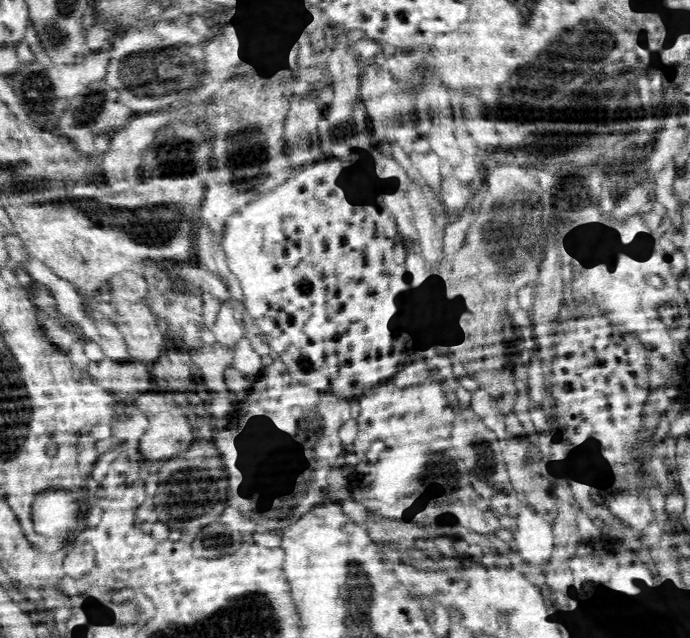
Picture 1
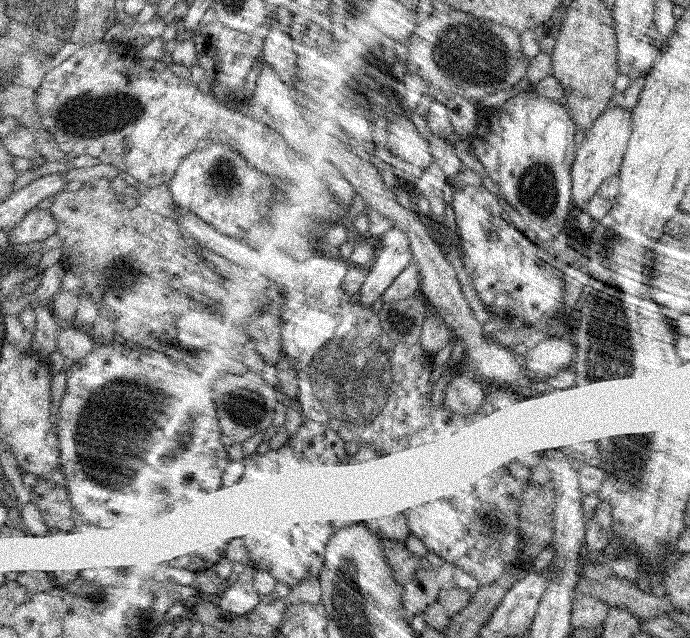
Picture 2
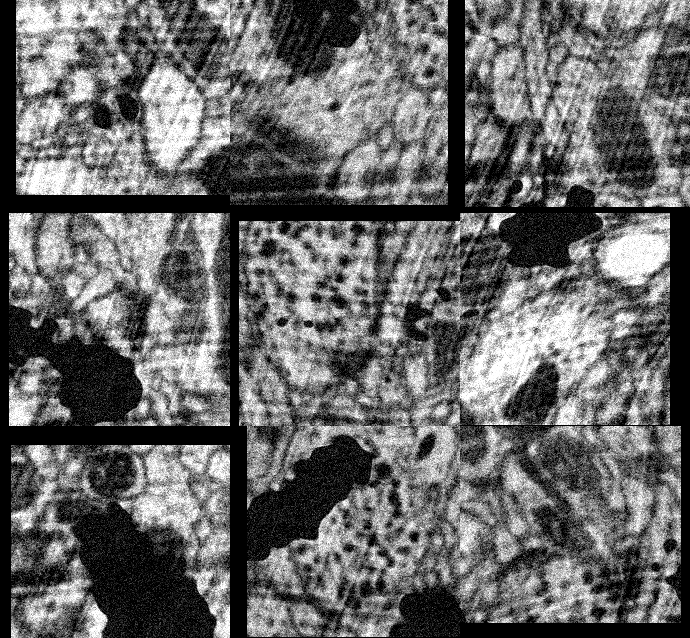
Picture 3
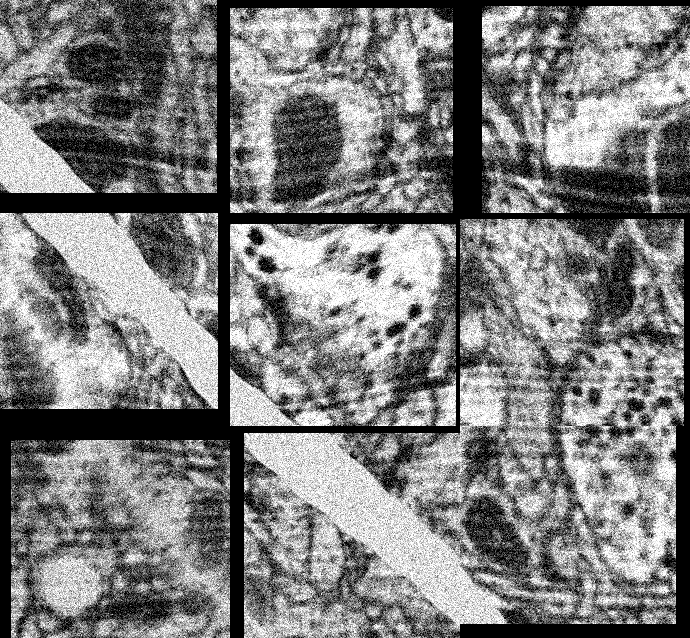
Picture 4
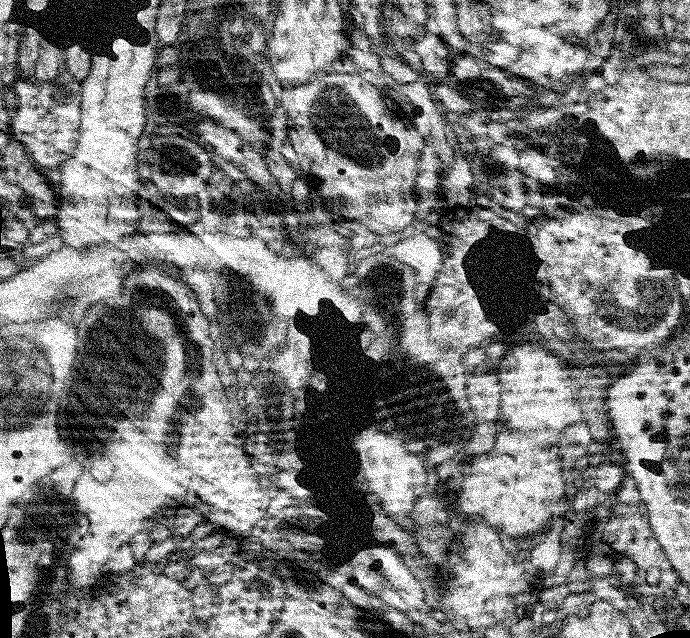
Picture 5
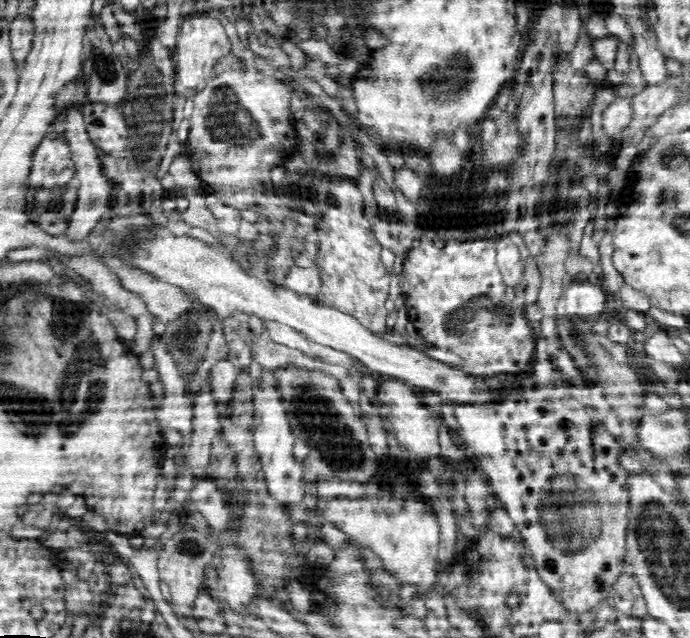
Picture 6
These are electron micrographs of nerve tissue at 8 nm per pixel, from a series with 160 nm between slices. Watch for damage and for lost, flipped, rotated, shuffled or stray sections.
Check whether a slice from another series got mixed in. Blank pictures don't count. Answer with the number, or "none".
2

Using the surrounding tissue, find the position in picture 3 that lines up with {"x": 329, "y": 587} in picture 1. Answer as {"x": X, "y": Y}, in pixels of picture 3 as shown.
{"x": 174, "y": 157}

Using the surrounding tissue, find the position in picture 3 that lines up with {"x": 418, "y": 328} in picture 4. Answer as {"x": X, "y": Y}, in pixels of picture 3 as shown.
{"x": 317, "y": 551}

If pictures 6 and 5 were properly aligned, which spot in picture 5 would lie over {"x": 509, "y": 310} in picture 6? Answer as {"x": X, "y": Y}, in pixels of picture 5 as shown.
{"x": 656, "y": 285}

